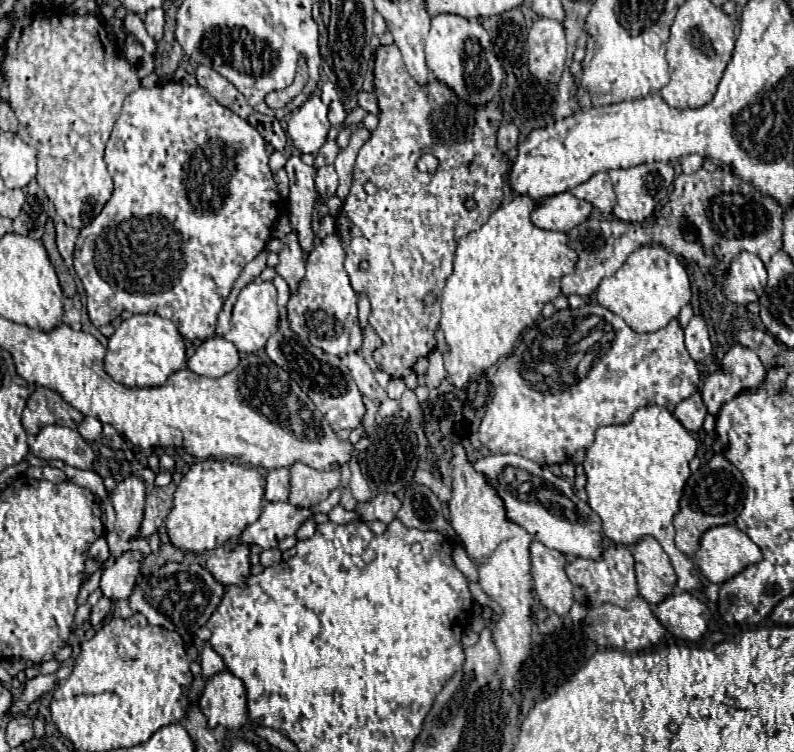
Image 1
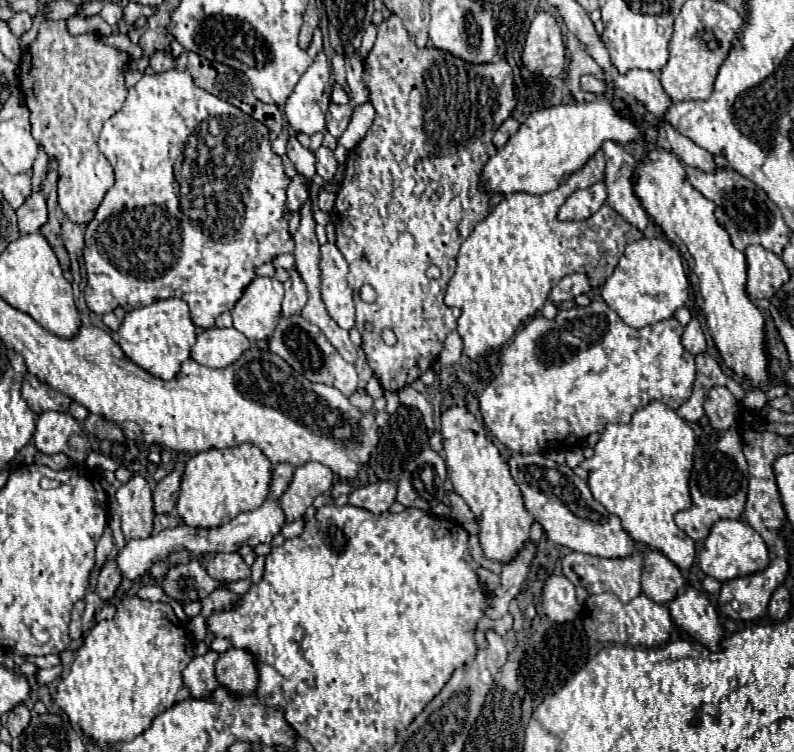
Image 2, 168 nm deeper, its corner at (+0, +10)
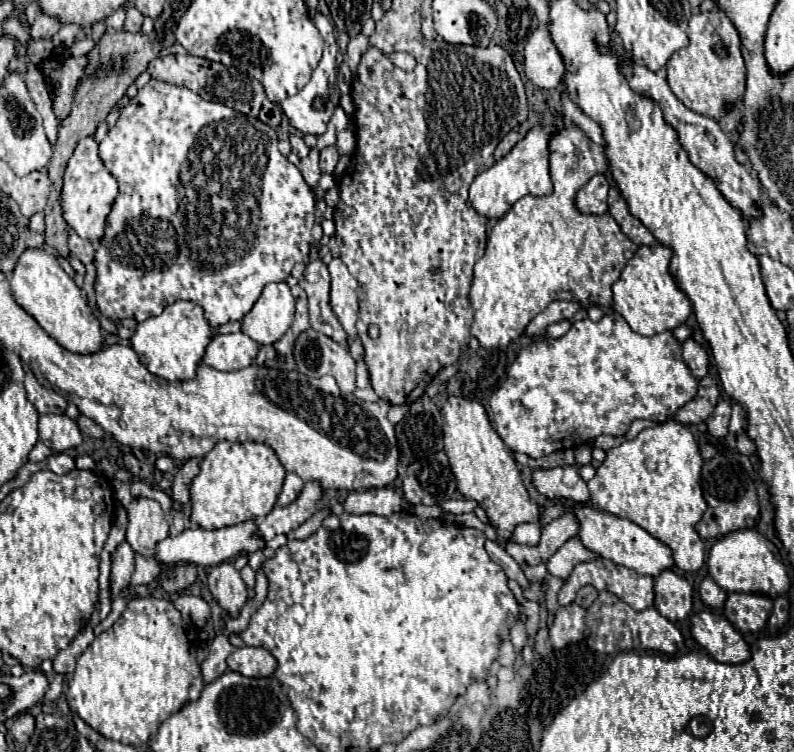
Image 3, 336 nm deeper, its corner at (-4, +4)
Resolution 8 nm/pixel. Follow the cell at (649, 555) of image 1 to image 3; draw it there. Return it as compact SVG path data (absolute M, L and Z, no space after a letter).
M663 570L655 578L655 608L671 622L681 622L693 606L691 584L673 570Z

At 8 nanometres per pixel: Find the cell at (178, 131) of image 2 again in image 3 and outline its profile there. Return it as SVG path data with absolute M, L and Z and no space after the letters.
M149 80L137 92L137 96L131 98L129 106L121 110L117 124L109 130L107 138L99 144L99 156L103 164L109 168L109 172L115 176L115 180L119 182L119 194L111 206L111 212L105 224L105 240L101 238L99 248L95 252L95 270L97 270L95 296L97 296L97 308L103 316L111 320L135 318L137 322L143 322L151 316L159 316L167 304L173 304L177 300L189 300L203 308L209 326L215 330L221 324L241 320L253 308L265 284L283 282L297 262L303 262L303 264L307 262L307 252L313 242L311 226L315 222L315 198L311 188L305 184L301 172L297 170L297 166L293 166L277 150L275 130L263 124L261 120L255 120L249 116L239 118L237 112L233 112L225 104L207 102L185 86L169 84L163 80Z

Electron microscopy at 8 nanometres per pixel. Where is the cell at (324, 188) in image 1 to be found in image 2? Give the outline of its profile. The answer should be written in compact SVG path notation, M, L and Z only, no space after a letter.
M321 146L321 148L315 152L315 158L317 158L317 162L315 162L317 174L323 176L323 180L325 180L327 184L335 184L335 182L337 182L337 180L335 180L337 160L335 160L335 156L333 156L333 150Z

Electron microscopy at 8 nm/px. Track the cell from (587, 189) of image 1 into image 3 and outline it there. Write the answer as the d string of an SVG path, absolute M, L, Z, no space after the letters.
M567 124L551 138L549 150L553 192L549 196L523 196L517 200L493 226L487 238L485 254L473 268L469 302L475 308L475 320L471 324L471 334L485 350L507 346L511 340L519 338L527 324L553 300L577 300L585 308L591 304L611 306L611 284L619 280L625 262L639 248L621 232L611 214L583 216L575 206L577 190L583 188L595 174L603 174L609 166L603 146L591 142L589 136L575 124Z

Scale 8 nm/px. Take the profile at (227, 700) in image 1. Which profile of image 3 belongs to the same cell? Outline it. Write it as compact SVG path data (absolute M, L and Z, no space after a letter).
M243 646L237 648L229 658L227 666L233 672L239 672L247 678L269 678L277 666L275 658L265 648Z

